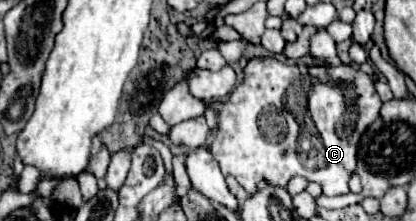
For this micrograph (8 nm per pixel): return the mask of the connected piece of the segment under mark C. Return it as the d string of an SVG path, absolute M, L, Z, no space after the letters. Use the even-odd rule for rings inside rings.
M255 56L251 60L247 60L245 68L243 68L243 82L237 84L231 92L231 96L227 96L227 100L223 102L201 102L197 98L193 98L189 94L187 82L181 80L175 88L171 88L165 98L159 104L159 114L163 116L163 120L171 127L181 121L196 118L199 114L205 114L205 108L211 108L215 112L217 118L217 134L213 138L211 144L211 154L215 156L215 160L221 166L221 172L227 176L235 176L237 182L249 192L255 194L259 188L259 182L265 180L273 186L287 186L287 182L293 176L303 176L309 182L317 182L323 188L325 196L339 196L339 194L347 194L349 192L349 178L351 174L357 170L357 148L359 148L359 140L363 130L367 130L367 124L371 124L377 116L379 116L379 108L381 108L381 98L375 92L375 84L373 80L361 72L359 68L351 66L351 64L339 64L339 66L297 66L279 58L269 58L269 56ZM303 76L307 76L307 80L311 82L311 92L307 94L307 110L309 116L313 120L311 124L299 124L295 120L295 114L291 114L287 110L287 106L291 104L291 88L303 88L297 82L297 78L303 80Z

